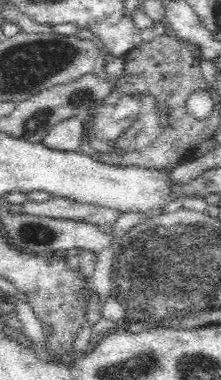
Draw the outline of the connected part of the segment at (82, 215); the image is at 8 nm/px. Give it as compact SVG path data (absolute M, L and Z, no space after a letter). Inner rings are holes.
M51 197L45 202L26 200L22 205L22 212L33 216L56 219L81 219L81 221L91 221L92 223L109 225L111 227L114 226L117 218L123 213L61 197Z

